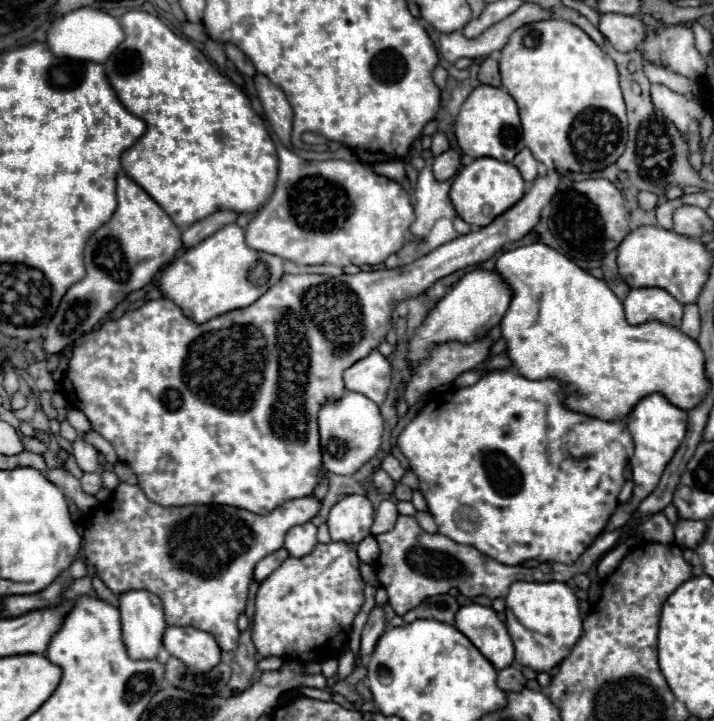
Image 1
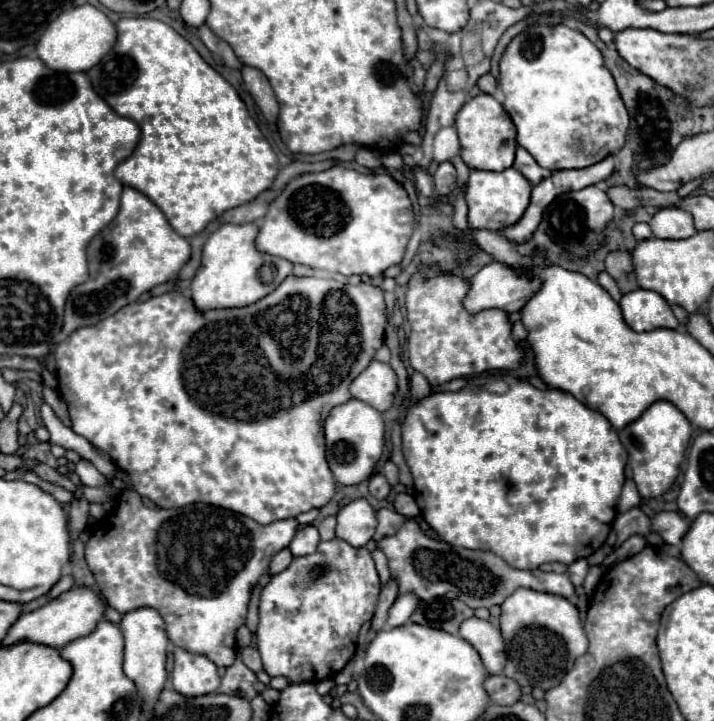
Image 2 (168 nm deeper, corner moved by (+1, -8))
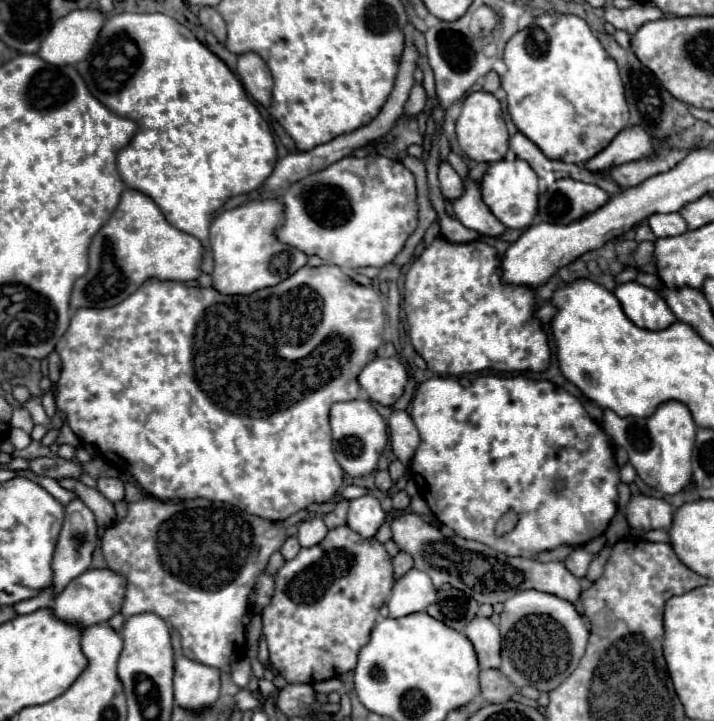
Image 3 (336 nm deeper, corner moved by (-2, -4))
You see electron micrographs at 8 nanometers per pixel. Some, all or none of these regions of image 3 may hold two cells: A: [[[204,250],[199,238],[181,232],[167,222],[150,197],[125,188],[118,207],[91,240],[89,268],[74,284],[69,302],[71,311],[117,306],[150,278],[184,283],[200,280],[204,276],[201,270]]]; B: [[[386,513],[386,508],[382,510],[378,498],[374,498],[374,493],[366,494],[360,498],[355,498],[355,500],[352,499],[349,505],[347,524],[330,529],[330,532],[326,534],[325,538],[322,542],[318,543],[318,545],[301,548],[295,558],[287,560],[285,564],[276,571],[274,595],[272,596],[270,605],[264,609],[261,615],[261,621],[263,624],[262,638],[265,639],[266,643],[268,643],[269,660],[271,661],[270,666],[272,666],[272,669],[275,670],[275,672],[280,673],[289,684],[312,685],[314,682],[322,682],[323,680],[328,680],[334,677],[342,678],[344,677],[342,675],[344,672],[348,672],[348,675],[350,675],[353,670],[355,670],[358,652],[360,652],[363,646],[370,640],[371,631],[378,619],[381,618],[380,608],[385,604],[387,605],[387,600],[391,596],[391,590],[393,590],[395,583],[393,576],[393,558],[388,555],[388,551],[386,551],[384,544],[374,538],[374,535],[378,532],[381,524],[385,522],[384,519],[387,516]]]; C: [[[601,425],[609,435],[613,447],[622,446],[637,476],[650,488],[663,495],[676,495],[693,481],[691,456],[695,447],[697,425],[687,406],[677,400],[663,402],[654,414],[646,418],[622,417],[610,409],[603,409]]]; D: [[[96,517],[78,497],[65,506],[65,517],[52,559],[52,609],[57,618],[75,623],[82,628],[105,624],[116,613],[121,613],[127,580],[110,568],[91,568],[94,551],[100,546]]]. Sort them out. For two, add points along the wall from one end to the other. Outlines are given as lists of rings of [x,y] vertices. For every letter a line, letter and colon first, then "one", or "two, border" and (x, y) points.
A: one
B: two, border (346, 525), (364, 537), (373, 537)
C: one
D: two, border (91, 568), (74, 577), (60, 593), (53, 597)

